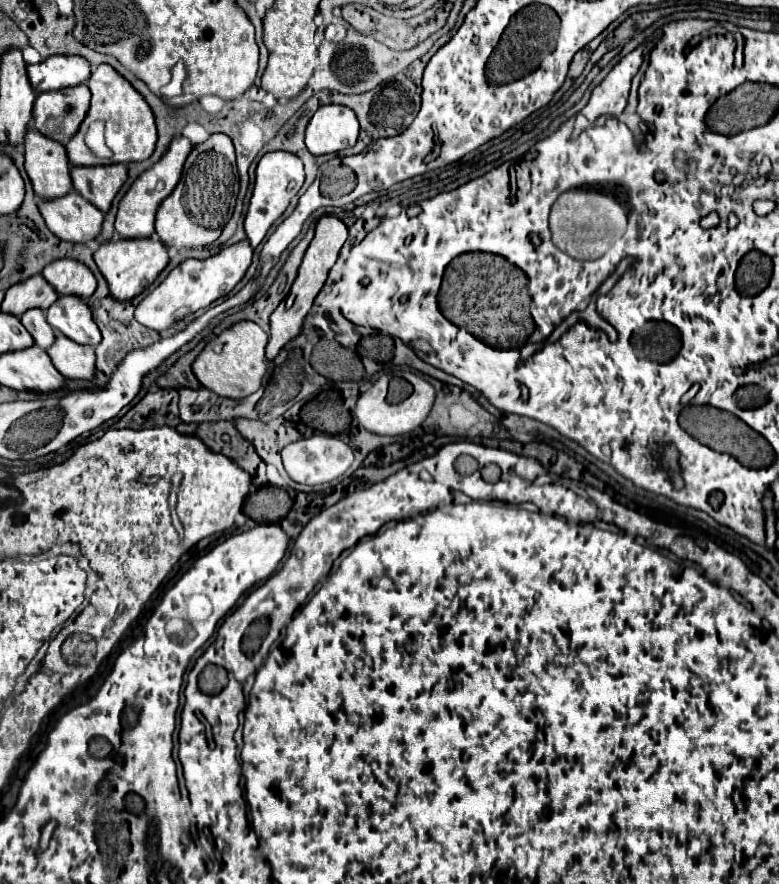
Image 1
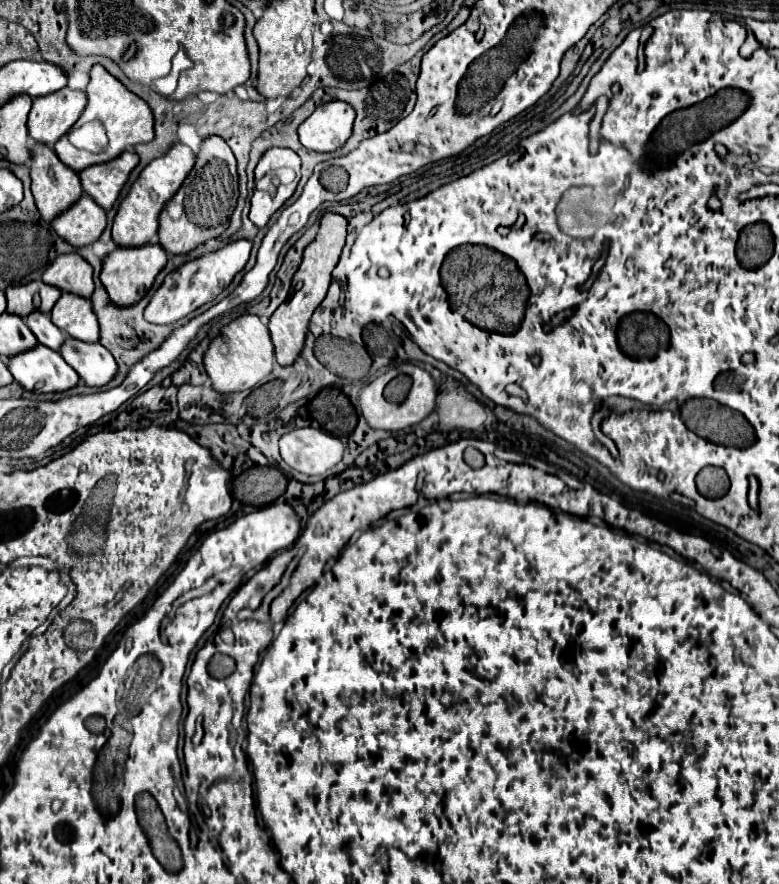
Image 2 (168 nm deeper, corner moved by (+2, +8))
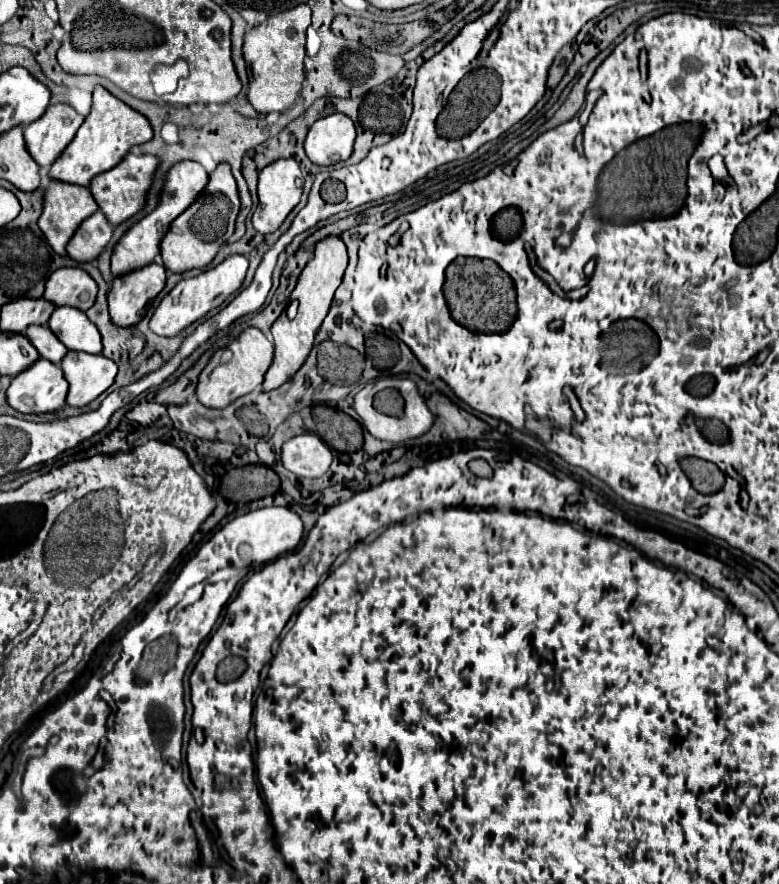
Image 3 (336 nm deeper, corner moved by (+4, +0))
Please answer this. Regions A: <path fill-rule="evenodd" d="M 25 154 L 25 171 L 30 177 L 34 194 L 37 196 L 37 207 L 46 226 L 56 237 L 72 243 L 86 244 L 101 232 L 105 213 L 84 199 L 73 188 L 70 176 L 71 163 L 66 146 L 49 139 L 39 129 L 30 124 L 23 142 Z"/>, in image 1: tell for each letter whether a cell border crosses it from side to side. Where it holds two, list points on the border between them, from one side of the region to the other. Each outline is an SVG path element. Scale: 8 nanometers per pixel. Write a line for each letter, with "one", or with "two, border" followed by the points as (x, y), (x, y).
A: two, border (73, 188), (60, 196), (53, 198), (40, 197), (38, 199)

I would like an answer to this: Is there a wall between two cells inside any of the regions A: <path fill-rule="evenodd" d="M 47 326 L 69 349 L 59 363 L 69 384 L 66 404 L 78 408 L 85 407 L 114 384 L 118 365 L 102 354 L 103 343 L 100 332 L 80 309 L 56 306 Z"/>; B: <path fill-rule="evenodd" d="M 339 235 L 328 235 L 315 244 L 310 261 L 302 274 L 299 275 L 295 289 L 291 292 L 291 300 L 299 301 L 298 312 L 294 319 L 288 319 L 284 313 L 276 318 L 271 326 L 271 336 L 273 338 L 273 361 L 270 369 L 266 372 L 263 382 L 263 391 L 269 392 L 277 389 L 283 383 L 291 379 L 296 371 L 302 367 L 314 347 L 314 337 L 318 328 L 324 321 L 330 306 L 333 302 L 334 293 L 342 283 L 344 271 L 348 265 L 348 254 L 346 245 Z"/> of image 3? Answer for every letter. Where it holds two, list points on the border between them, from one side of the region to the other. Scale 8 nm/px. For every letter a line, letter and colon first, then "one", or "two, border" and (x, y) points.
A: two, border (69, 350), (82, 350), (101, 354)
B: one

